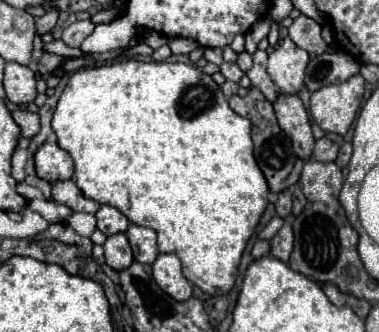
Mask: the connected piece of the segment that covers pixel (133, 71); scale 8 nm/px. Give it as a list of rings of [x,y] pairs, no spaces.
[[[125,59],[113,65],[103,65],[103,67],[93,67],[93,69],[79,69],[69,77],[67,87],[63,89],[57,109],[53,113],[53,131],[57,133],[57,143],[61,149],[65,149],[73,163],[75,163],[75,183],[83,191],[85,197],[91,197],[103,205],[111,205],[119,209],[131,223],[141,225],[141,227],[151,227],[157,233],[157,245],[161,253],[175,253],[183,265],[183,275],[203,289],[209,295],[227,295],[237,277],[239,261],[241,255],[247,247],[249,237],[253,235],[255,227],[259,225],[259,219],[267,207],[267,179],[263,177],[255,157],[253,157],[253,141],[251,141],[251,121],[237,115],[229,103],[227,97],[221,93],[221,87],[211,81],[211,75],[205,75],[203,71],[185,65],[185,63],[157,63],[157,61],[135,61],[135,59]]]

